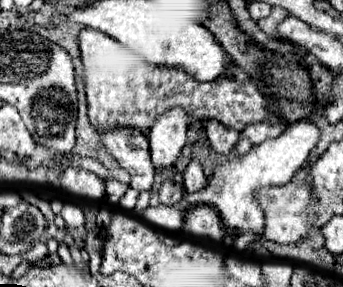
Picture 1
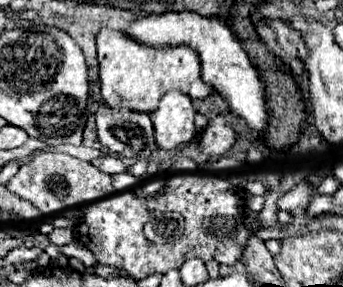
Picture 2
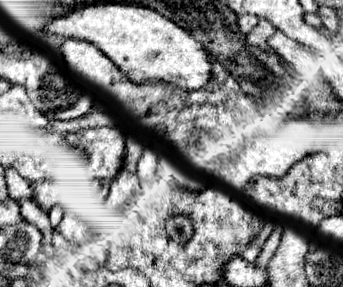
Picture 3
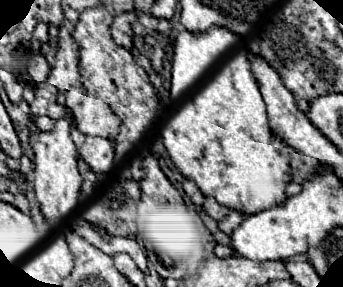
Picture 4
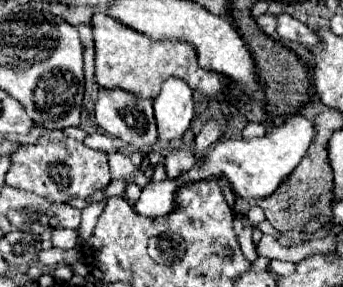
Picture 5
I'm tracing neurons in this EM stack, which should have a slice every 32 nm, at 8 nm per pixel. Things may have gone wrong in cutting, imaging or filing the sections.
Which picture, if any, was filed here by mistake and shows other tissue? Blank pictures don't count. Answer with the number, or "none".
4

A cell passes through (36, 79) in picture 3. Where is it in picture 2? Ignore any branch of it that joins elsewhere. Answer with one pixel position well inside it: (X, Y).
(39, 84)

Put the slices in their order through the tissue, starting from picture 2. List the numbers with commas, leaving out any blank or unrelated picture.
2, 5, 1, 3

